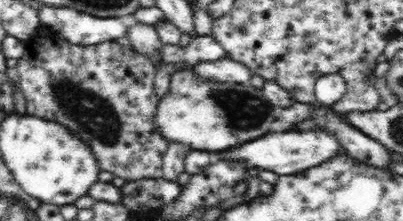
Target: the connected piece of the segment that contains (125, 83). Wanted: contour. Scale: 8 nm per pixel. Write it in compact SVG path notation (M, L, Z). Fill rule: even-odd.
M39 24L22 43L16 62L20 92L26 99L26 115L37 116L64 127L82 141L95 157L99 171L127 182L163 178L162 157L169 145L152 126L158 96L154 89L156 69L144 55L116 41L82 46L72 44L48 24Z

